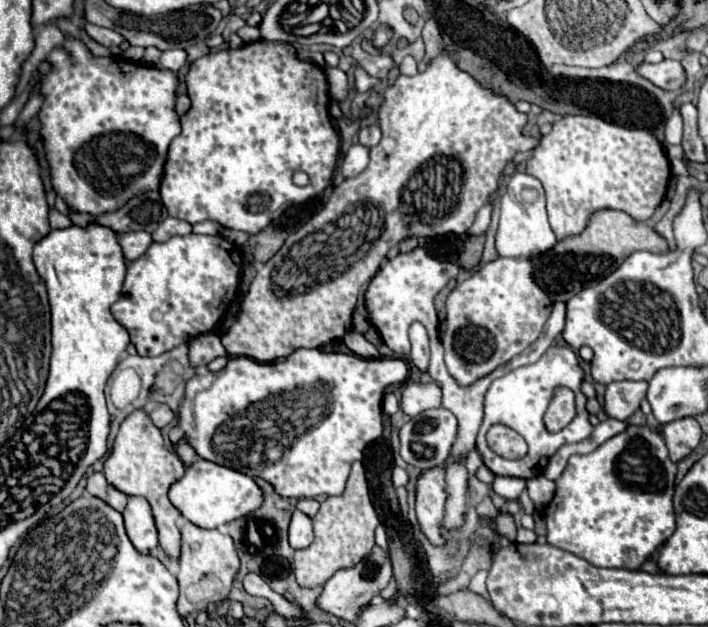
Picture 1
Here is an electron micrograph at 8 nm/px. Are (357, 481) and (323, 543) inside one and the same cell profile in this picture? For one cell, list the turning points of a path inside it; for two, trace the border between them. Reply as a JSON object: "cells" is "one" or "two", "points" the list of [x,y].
{"cells":"one","points":[[340,516],[328,521]]}

